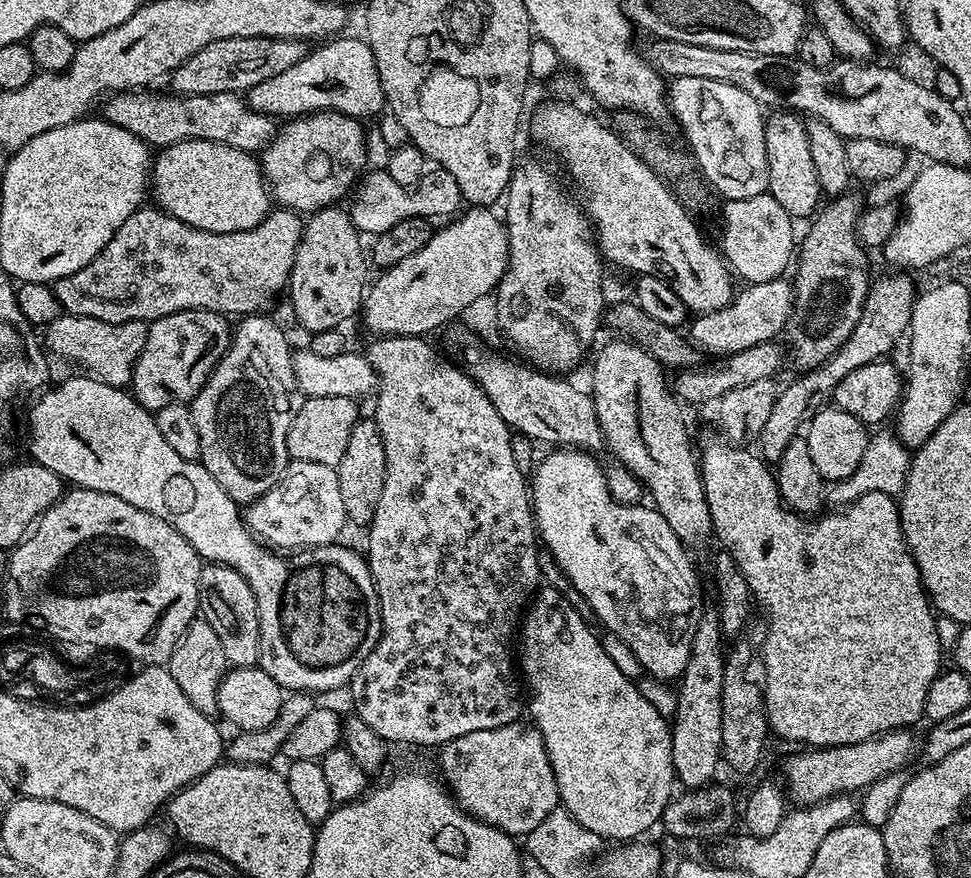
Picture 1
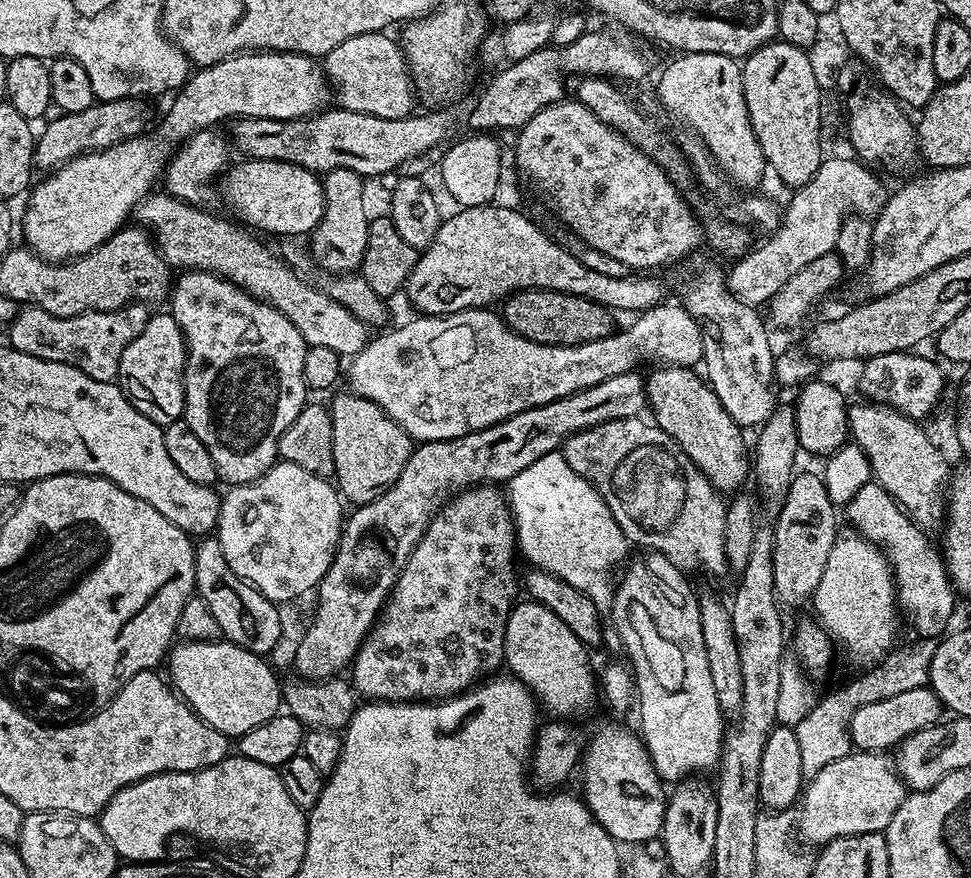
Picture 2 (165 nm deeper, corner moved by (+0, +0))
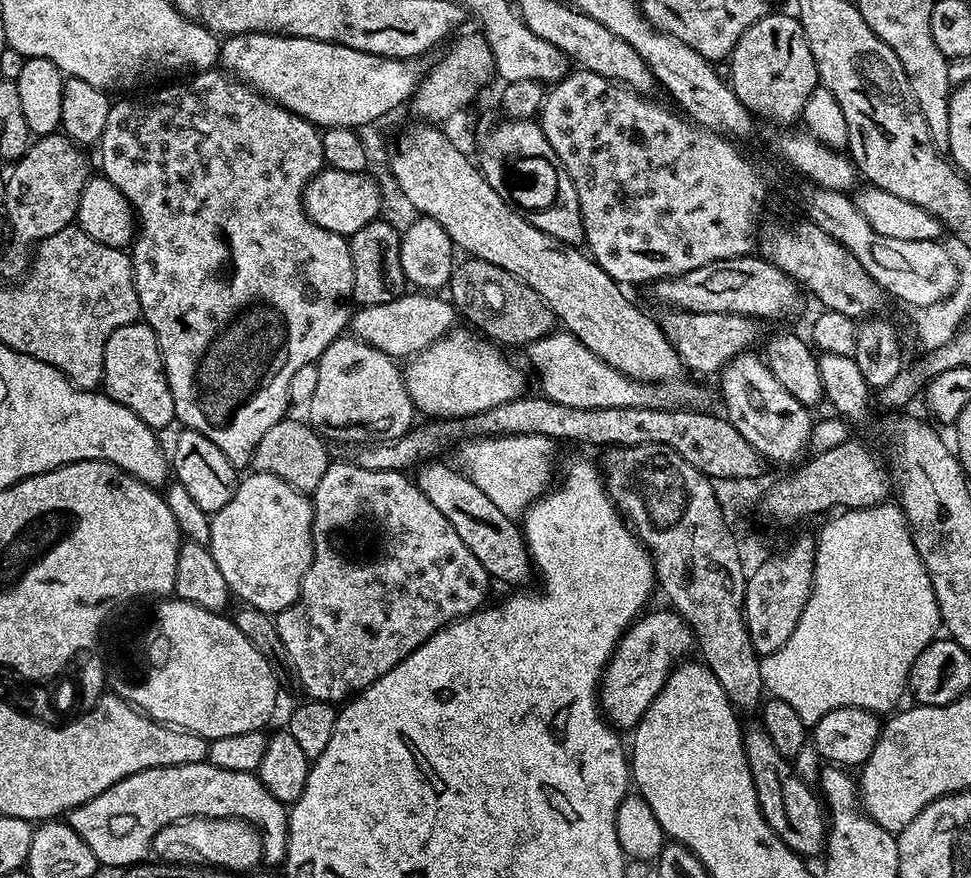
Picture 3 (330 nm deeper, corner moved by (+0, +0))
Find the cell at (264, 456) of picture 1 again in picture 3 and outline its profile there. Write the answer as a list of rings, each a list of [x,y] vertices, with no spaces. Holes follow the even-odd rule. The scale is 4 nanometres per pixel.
[[[200,70],[193,76],[196,77],[185,84],[172,84],[149,96],[136,96],[133,100],[120,98],[113,103],[98,145],[99,171],[132,203],[138,217],[138,231],[130,245],[134,286],[138,290],[143,323],[149,324],[158,338],[170,394],[174,398],[176,420],[184,423],[185,429],[210,438],[236,469],[244,470],[251,465],[262,434],[285,419],[287,412],[284,411],[290,408],[290,378],[294,378],[300,367],[317,363],[326,346],[349,327],[354,311],[354,266],[347,239],[314,222],[304,209],[304,188],[325,167],[321,129],[227,71]]]

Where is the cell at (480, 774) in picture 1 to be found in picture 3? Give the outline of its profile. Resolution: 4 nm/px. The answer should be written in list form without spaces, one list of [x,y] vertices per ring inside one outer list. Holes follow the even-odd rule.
[[[649,611],[641,615],[616,644],[608,665],[604,667],[604,676],[598,689],[600,710],[608,723],[617,729],[635,729],[637,722],[646,714],[650,702],[658,698],[673,668],[687,657],[684,655],[691,648],[693,651],[692,627],[682,619],[679,612],[667,611]]]

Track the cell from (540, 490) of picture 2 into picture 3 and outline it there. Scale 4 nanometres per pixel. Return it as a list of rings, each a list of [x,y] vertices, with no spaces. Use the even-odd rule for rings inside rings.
[[[546,435],[483,436],[459,447],[461,471],[471,478],[502,514],[518,520],[533,501],[549,491],[557,443]]]

